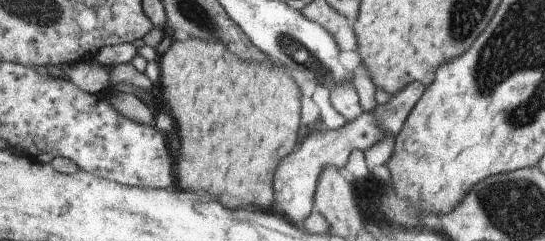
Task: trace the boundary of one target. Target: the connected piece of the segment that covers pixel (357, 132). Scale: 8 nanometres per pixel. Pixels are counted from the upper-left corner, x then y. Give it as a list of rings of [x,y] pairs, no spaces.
[[[420,81],[410,83],[400,93],[392,95],[388,103],[378,105],[376,111],[349,122],[346,127],[327,128],[319,126],[305,133],[305,139],[298,151],[290,153],[276,171],[274,189],[276,189],[276,213],[290,217],[292,221],[305,221],[315,210],[315,196],[319,188],[320,175],[328,165],[336,165],[345,171],[349,157],[356,150],[364,151],[374,147],[386,135],[398,137],[403,132],[412,111],[424,96],[427,86]]]

